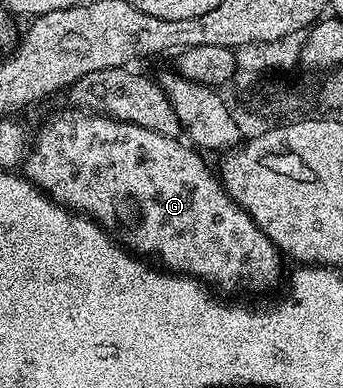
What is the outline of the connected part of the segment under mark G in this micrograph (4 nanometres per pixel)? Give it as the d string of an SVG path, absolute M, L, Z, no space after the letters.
M70 110L63 112L52 124L47 124L43 128L43 133L39 136L39 145L32 147L28 151L26 160L21 165L22 175L26 176L31 183L36 184L46 196L51 197L64 208L70 208L76 214L89 216L96 220L99 225L110 232L114 239L118 240L128 252L138 254L140 257L156 256L160 260L166 271L174 272L181 276L194 276L197 280L202 280L204 284L212 289L223 292L267 292L270 288L275 288L279 284L279 279L283 276L284 257L274 242L265 235L255 224L255 219L251 217L245 209L223 188L223 182L218 175L202 160L200 153L196 151L190 143L174 136L157 134L153 130L145 130L136 124L130 124L124 120L114 120L111 116L102 114L88 114L83 110Z

